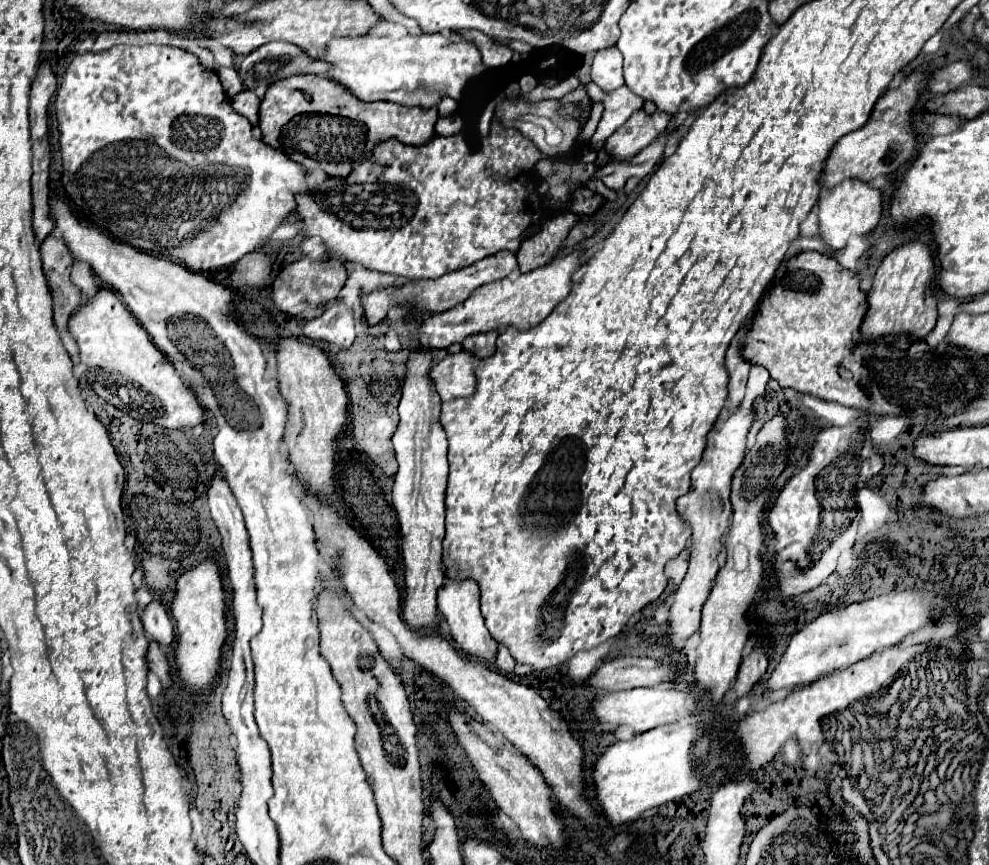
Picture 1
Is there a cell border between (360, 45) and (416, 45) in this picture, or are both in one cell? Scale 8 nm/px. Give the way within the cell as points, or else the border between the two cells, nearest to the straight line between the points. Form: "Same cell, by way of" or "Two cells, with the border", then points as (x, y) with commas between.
Same cell, by way of (389, 54)

